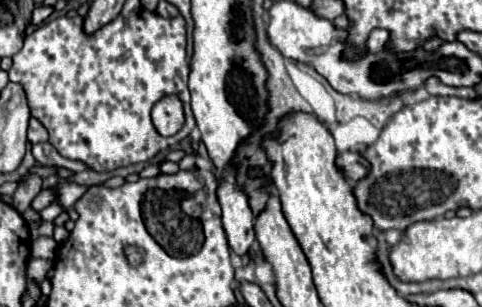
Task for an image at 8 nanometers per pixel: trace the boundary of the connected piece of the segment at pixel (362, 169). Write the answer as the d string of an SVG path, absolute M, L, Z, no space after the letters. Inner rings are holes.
M341 152L337 156L337 166L345 172L347 180L355 186L359 184L371 170L369 162L359 152Z

